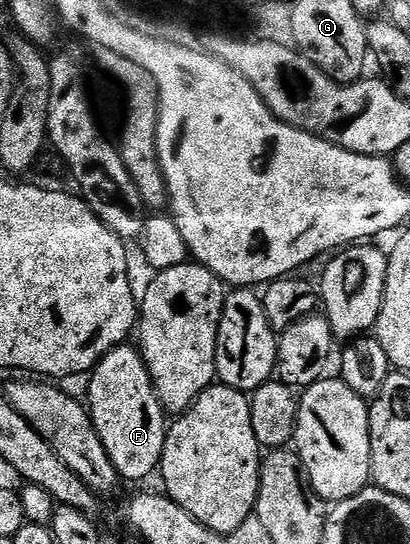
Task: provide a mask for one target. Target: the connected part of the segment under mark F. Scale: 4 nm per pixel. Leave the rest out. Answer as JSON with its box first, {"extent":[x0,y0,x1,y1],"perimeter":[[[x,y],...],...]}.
{"extent":[87,342,167,480],"perimeter":[[[126,342],[112,348],[97,363],[89,380],[87,407],[95,430],[115,466],[118,477],[129,480],[145,480],[158,471],[165,433],[167,413],[153,385],[145,360],[132,343]]]}

